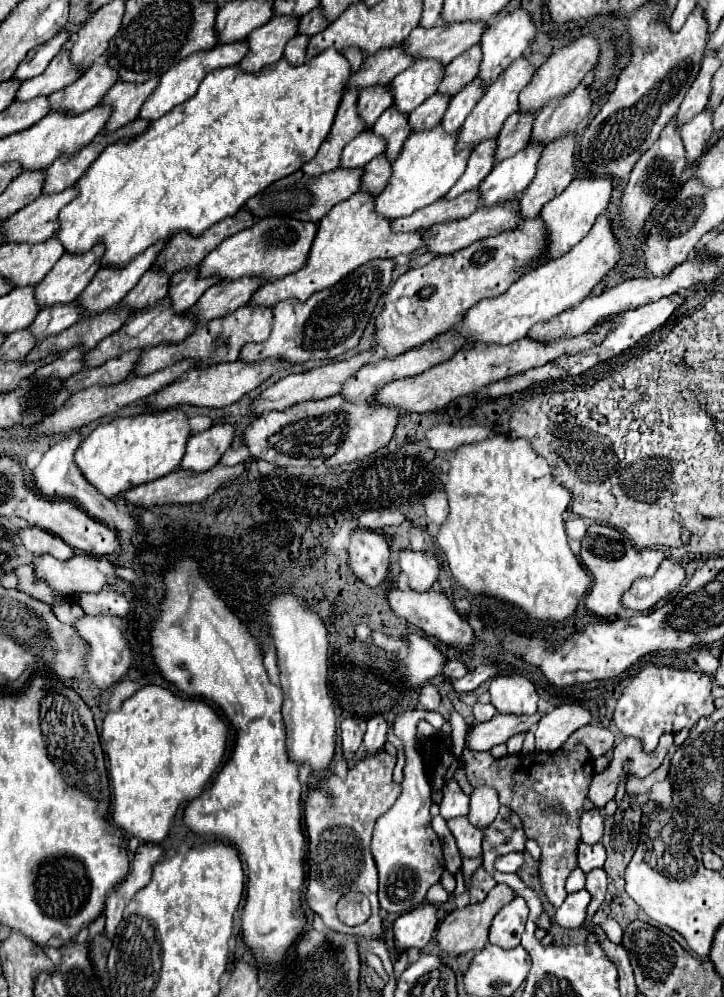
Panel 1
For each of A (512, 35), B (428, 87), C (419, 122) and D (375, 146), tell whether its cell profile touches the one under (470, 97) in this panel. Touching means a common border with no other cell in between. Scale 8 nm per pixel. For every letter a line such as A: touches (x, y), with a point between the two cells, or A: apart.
A: touches (480, 82)
B: apart
C: touches (445, 111)
D: apart

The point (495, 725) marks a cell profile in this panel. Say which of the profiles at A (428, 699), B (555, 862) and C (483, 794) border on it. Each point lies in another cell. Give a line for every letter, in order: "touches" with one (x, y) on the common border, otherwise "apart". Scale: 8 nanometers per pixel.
A: apart
B: touches (476, 750)
C: apart

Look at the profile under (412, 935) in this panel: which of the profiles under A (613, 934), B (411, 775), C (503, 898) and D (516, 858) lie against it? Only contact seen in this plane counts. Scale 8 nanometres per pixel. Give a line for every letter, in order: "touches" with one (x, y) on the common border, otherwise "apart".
A: apart
B: touches (412, 909)
C: touches (436, 928)
D: apart

